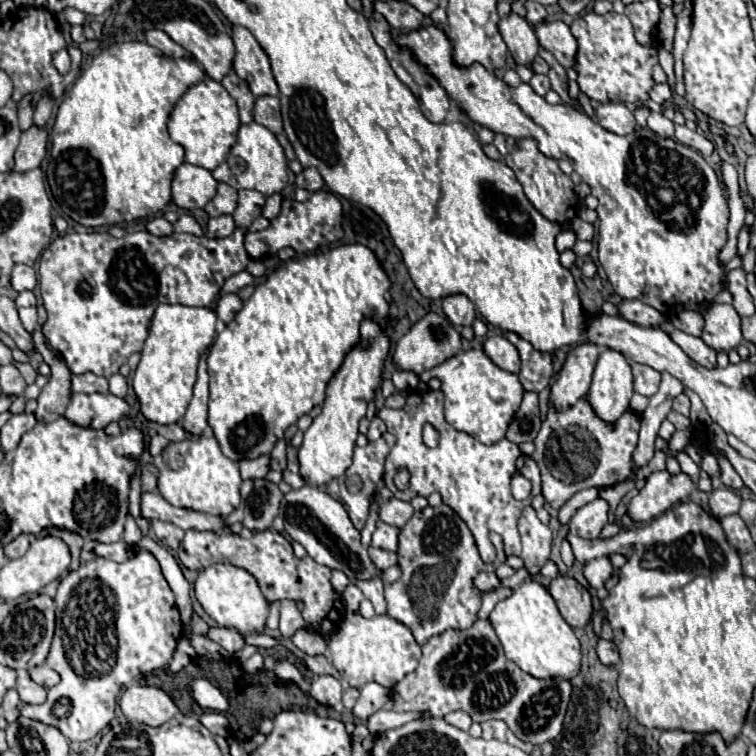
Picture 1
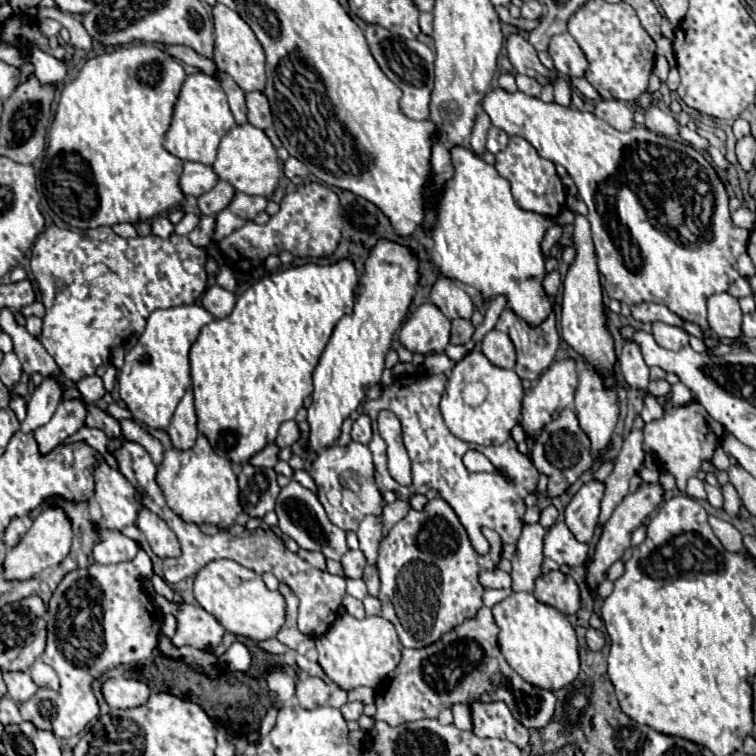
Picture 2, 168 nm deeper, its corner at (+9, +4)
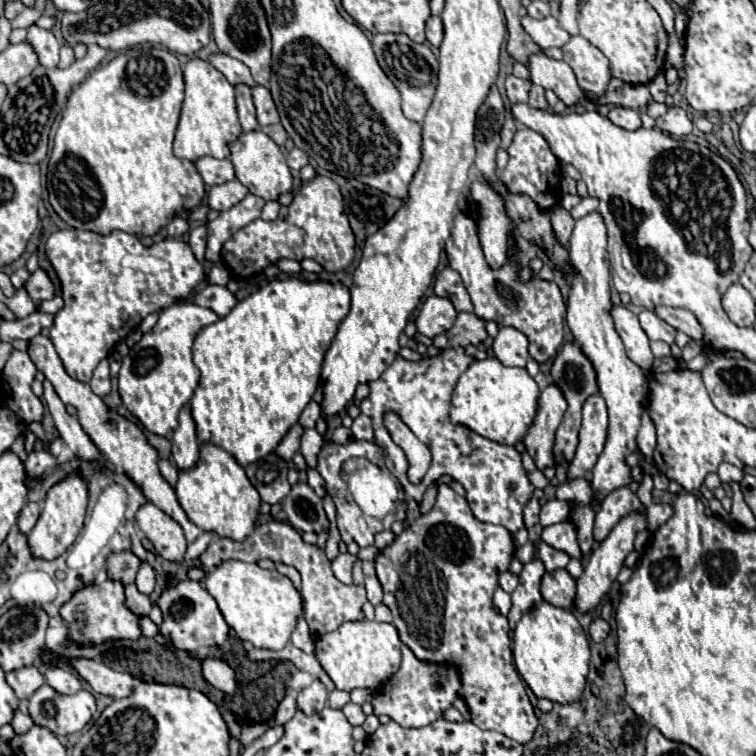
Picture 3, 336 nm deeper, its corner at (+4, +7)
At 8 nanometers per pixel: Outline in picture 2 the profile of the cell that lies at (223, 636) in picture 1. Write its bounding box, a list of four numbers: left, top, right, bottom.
[151,592,225,650]

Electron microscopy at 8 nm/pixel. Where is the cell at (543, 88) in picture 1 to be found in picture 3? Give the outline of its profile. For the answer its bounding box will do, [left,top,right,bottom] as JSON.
[528,83,548,109]

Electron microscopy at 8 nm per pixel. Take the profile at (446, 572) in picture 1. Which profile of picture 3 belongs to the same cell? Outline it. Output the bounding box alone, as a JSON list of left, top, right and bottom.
[376,485,536,743]

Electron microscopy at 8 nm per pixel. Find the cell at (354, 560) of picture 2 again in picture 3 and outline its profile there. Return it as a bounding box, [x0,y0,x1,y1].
[332,553,356,585]

